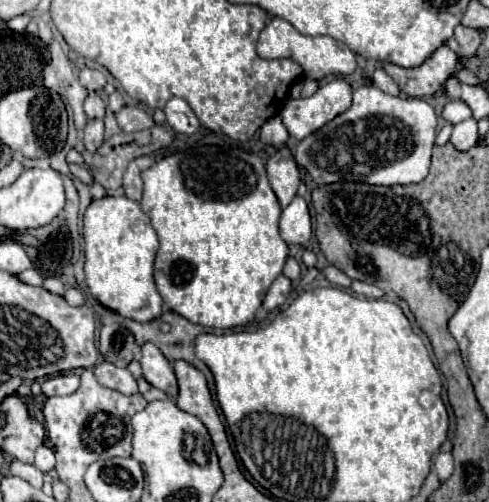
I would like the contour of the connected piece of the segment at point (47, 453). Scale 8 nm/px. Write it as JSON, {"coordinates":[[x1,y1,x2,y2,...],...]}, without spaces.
{"coordinates":[[42,445,42,447,38,447,38,451,36,451,36,461,34,461,34,465,40,469,40,471,44,471,44,473,48,473,50,469,54,469,54,451,50,449,50,447,46,447,46,445]]}

